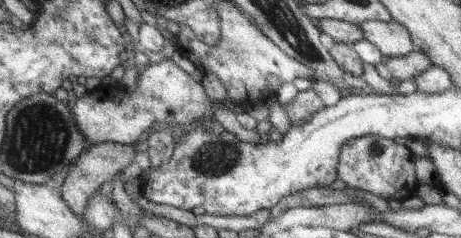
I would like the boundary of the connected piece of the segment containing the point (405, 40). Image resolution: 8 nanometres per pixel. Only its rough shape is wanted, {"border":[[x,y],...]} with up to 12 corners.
{"border":[[393,19],[360,22],[364,39],[387,57],[418,50],[409,30]]}

